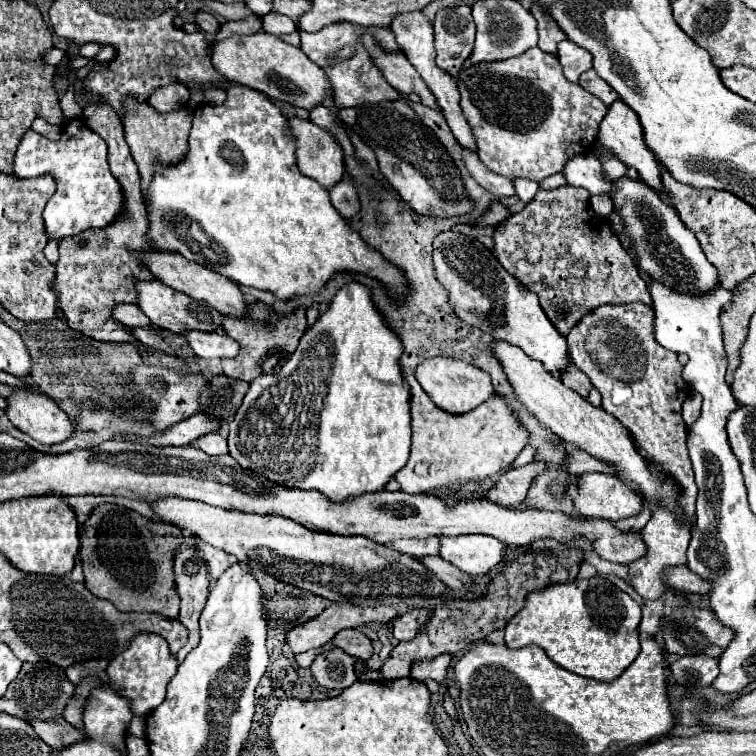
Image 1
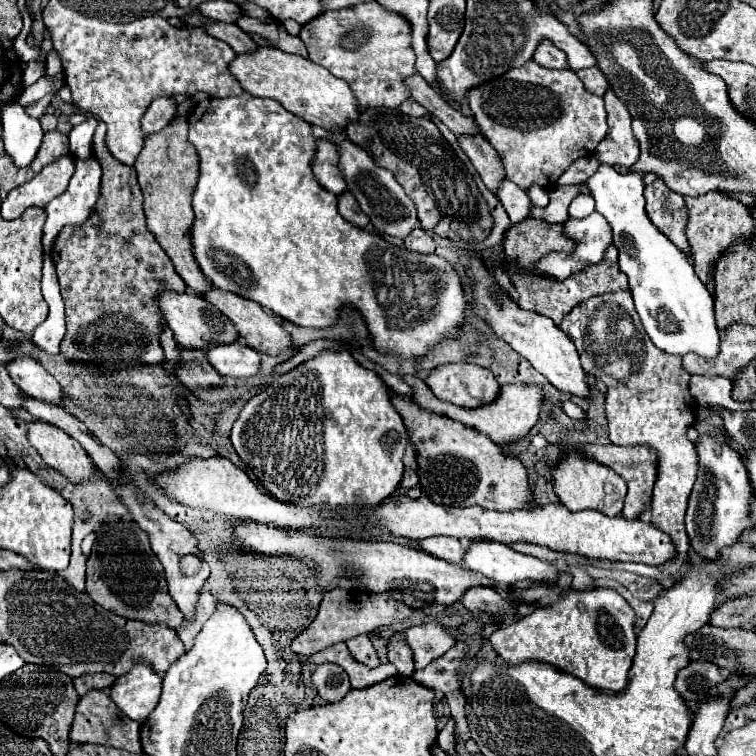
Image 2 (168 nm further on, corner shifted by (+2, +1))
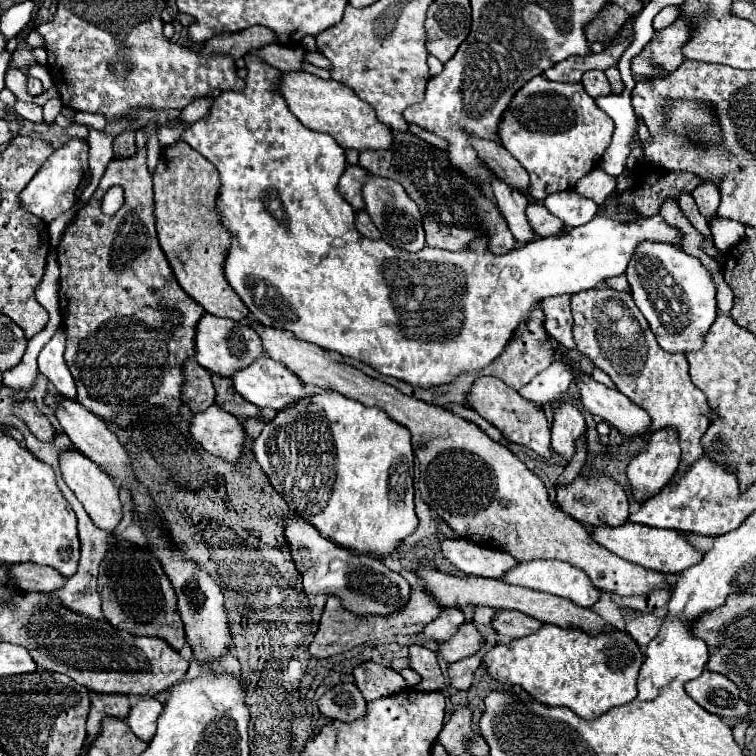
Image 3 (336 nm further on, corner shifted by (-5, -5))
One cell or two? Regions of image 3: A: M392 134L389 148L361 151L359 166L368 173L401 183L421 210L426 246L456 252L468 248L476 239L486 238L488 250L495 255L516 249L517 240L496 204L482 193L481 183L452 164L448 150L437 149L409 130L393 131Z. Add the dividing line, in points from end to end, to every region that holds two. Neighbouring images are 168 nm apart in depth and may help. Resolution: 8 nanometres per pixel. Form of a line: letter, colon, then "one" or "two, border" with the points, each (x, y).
A: one

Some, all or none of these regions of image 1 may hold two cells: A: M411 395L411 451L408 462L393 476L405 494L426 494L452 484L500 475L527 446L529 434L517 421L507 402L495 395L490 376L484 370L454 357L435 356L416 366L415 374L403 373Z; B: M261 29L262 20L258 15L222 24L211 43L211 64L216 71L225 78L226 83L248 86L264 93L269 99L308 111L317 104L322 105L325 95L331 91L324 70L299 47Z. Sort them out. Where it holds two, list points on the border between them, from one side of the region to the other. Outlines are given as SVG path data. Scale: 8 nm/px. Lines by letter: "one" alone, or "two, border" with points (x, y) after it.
A: two, border (415, 374), (414, 377), (423, 391), (439, 407), (451, 413), (464, 413), (494, 395)
B: two, border (260, 30), (246, 34), (234, 33), (213, 42)

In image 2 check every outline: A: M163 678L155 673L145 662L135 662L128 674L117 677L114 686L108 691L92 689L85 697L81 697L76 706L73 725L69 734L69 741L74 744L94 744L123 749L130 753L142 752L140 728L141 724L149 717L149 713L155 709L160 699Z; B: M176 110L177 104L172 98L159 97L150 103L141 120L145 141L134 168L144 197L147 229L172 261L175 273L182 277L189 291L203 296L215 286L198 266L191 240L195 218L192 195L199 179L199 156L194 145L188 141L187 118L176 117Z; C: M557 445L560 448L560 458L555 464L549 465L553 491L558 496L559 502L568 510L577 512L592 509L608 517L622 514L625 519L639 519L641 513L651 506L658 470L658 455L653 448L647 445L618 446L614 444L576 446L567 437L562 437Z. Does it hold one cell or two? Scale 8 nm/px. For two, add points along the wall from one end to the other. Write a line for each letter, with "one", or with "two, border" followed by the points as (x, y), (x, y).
A: two, border (108, 691), (110, 699), (132, 721), (135, 720), (140, 724)
B: two, border (176, 117), (159, 131), (145, 139)
C: two, border (579, 446), (578, 448), (586, 455), (609, 466), (623, 478), (626, 493), (621, 513)

